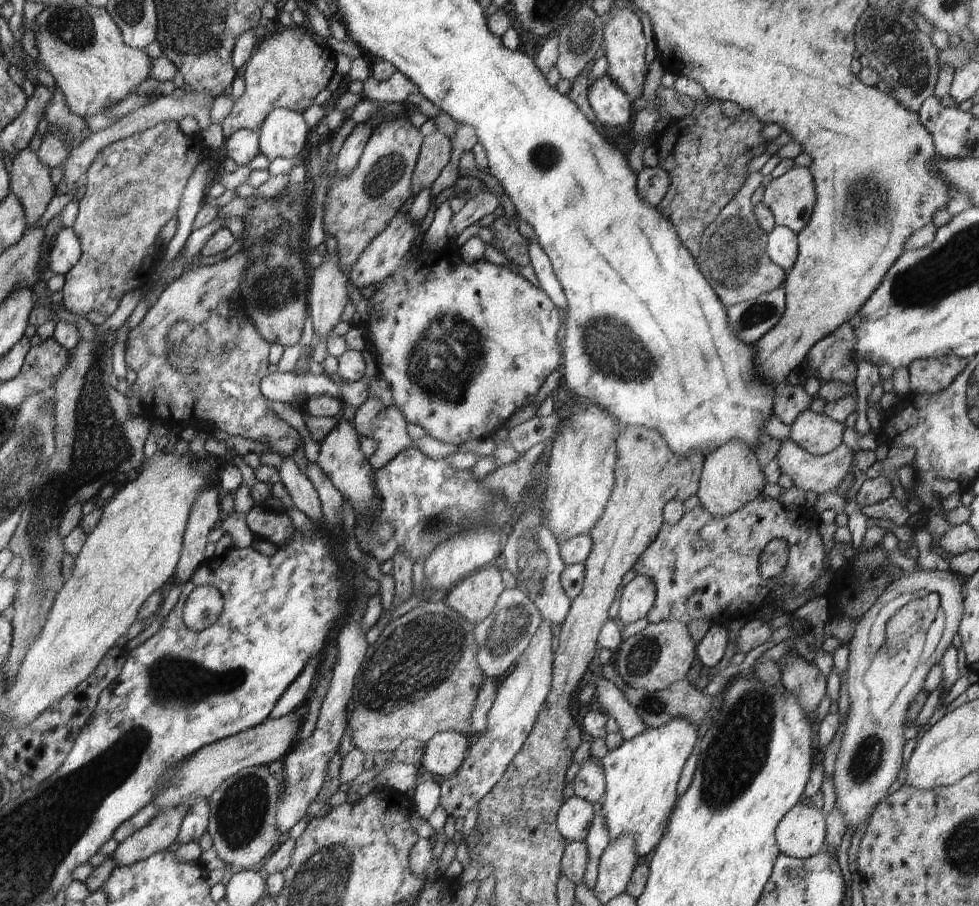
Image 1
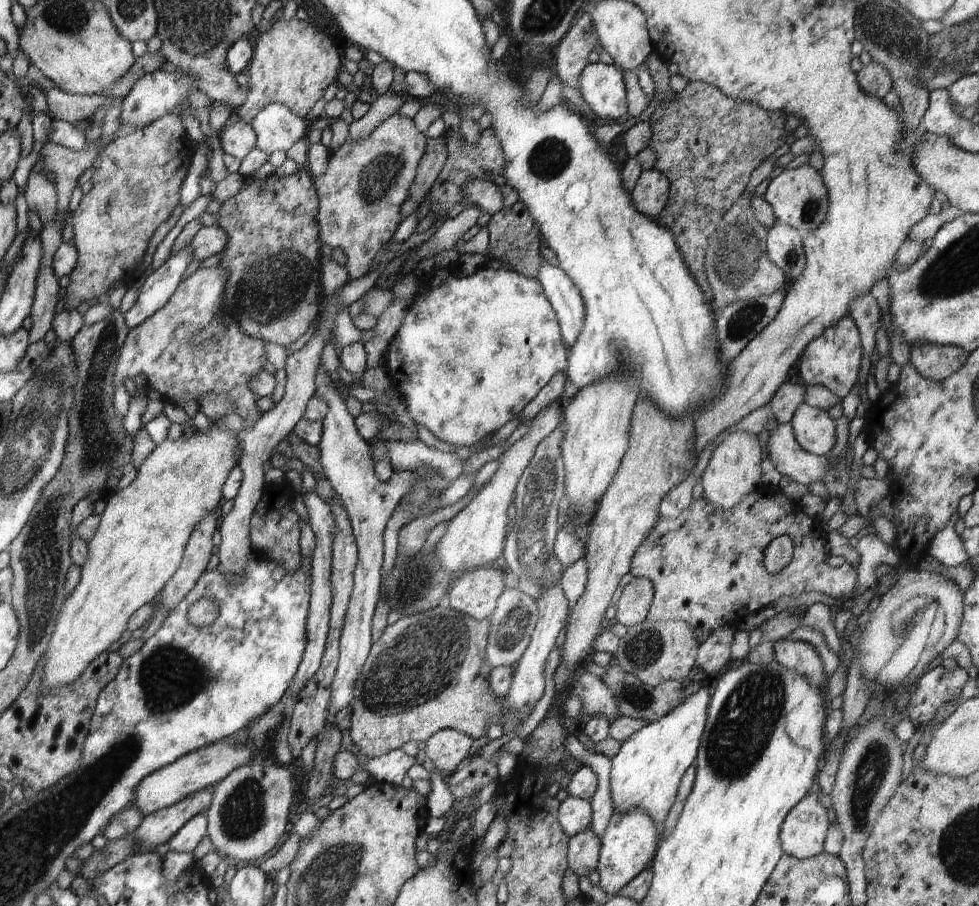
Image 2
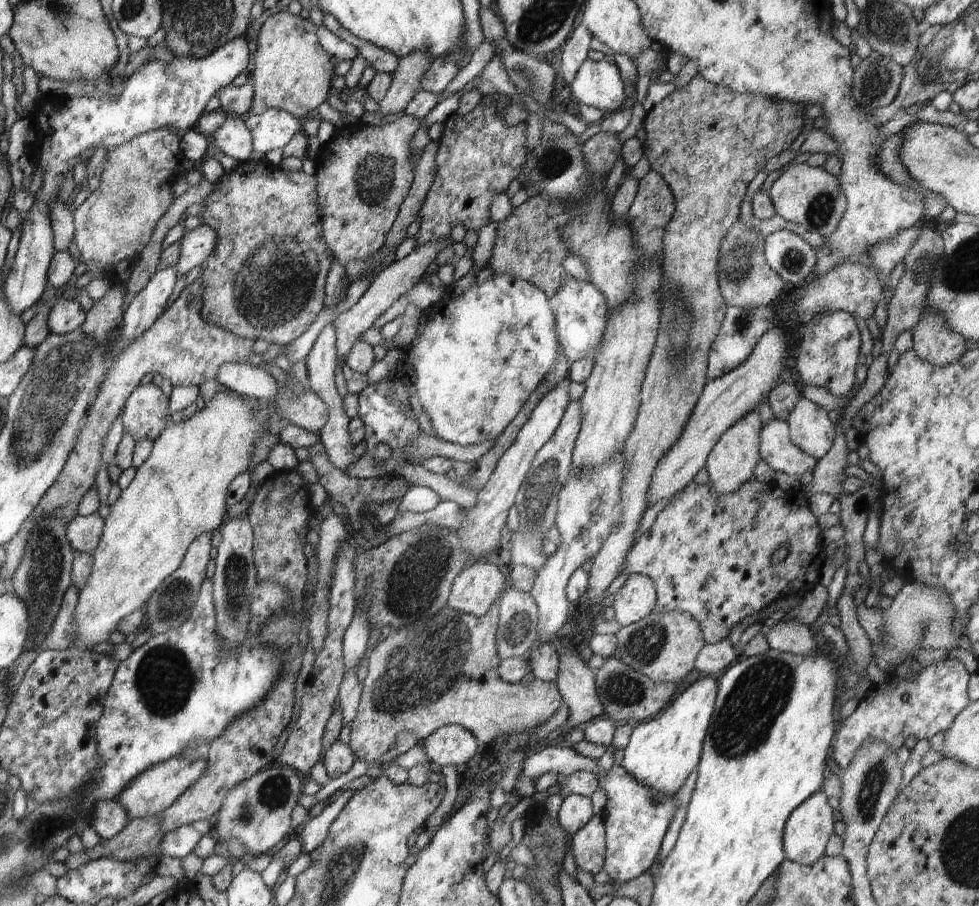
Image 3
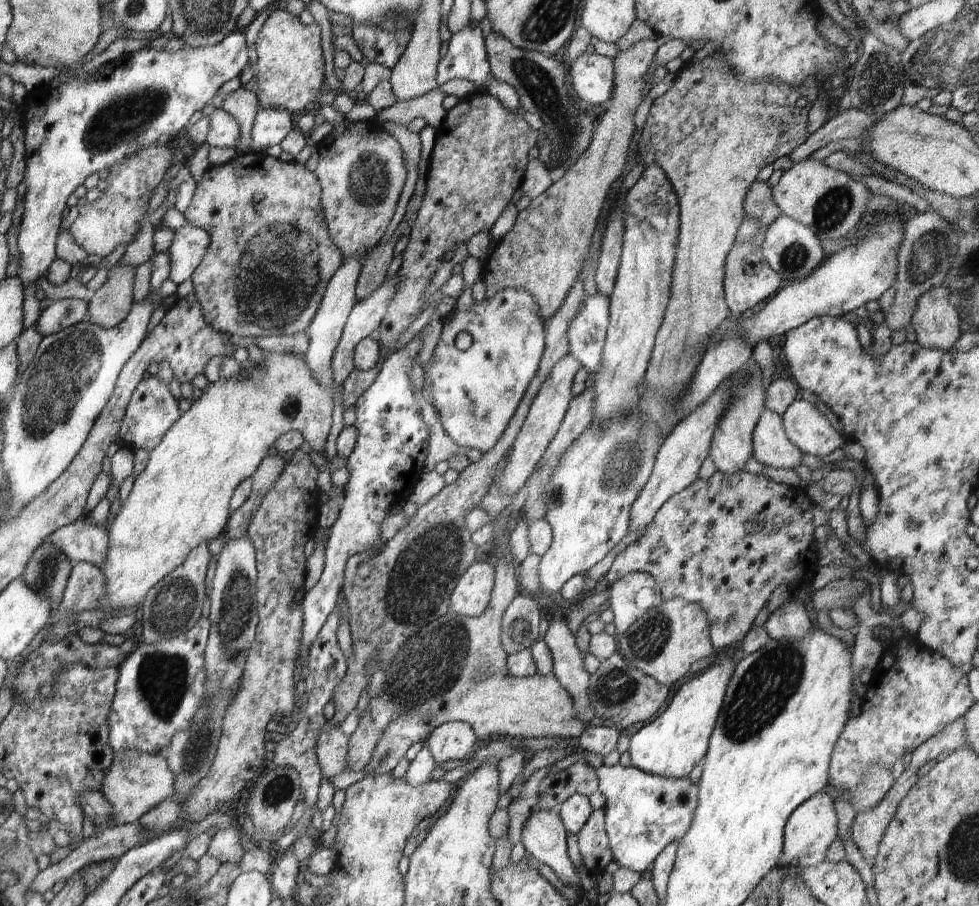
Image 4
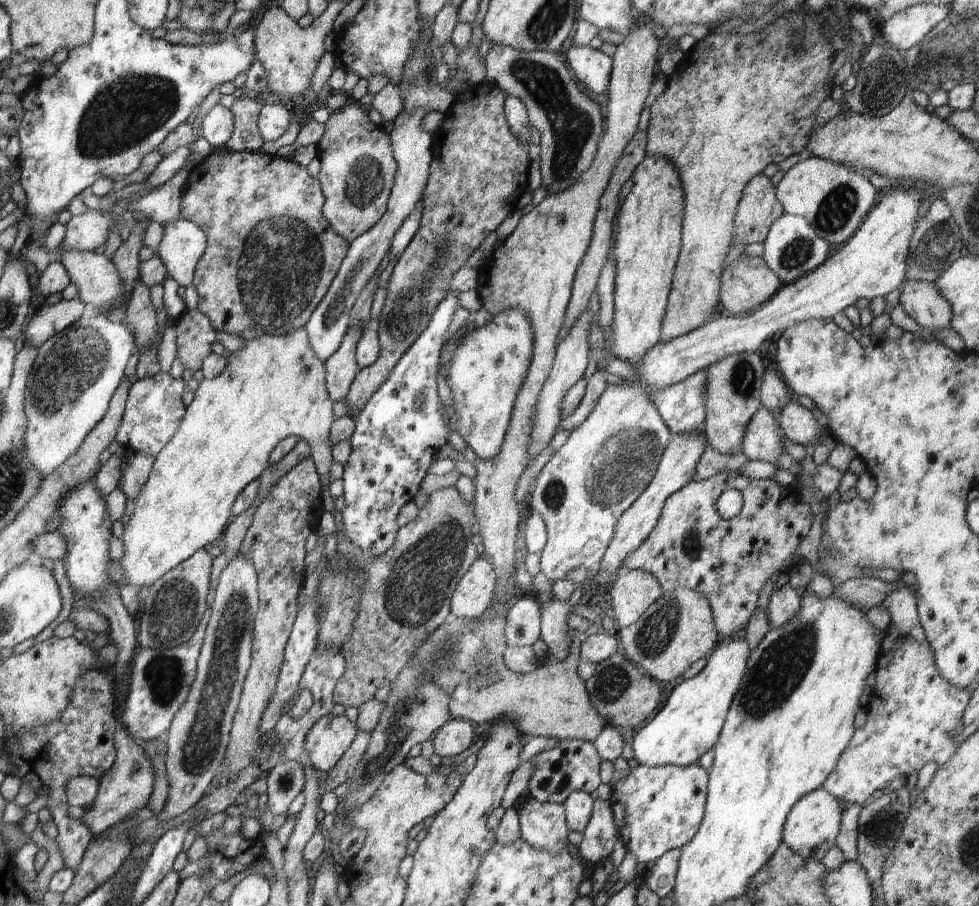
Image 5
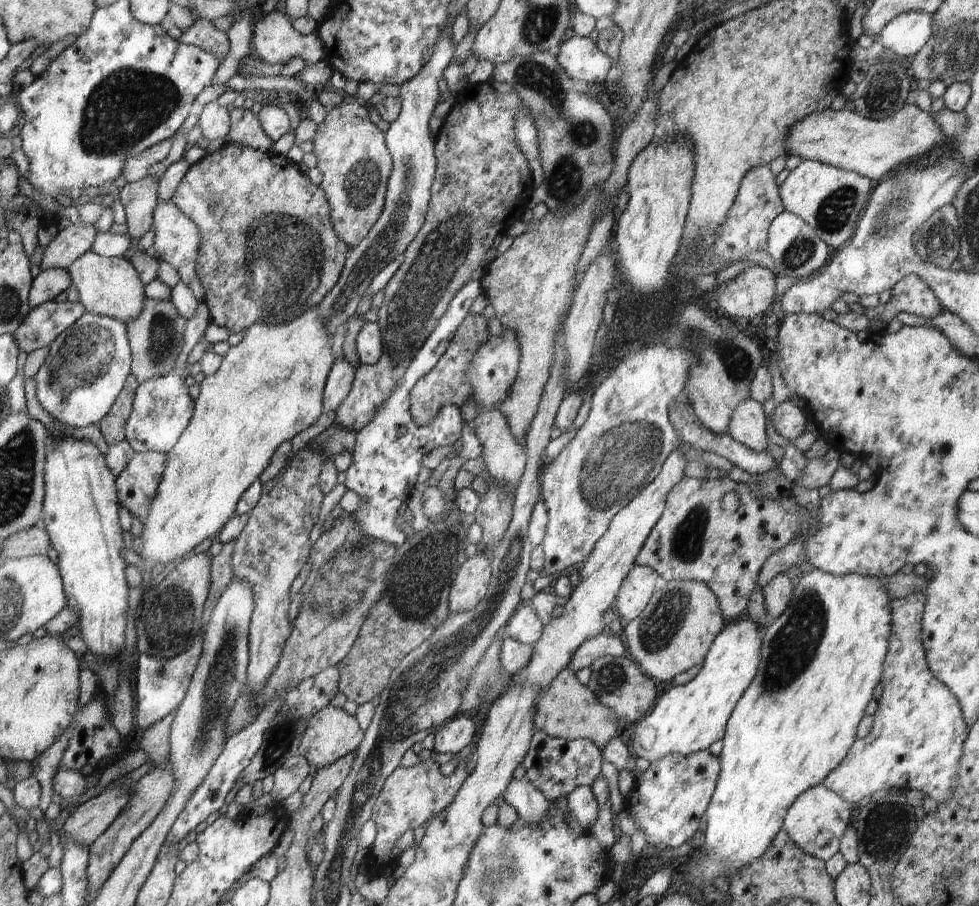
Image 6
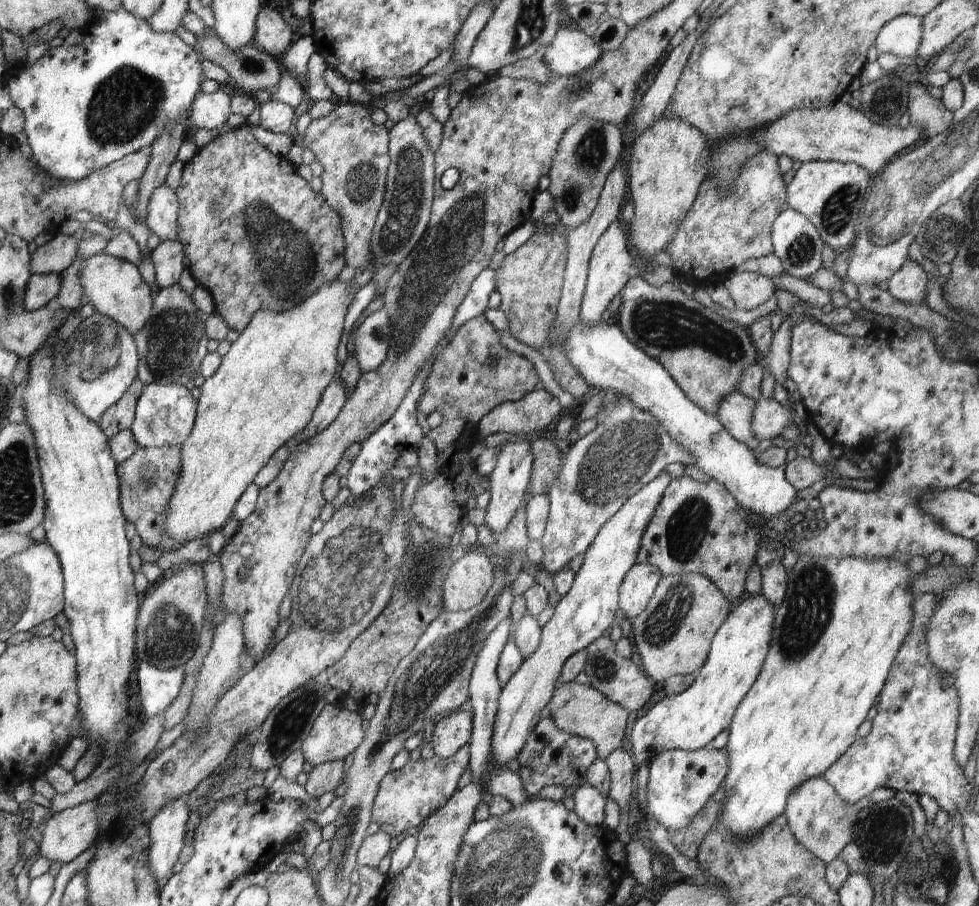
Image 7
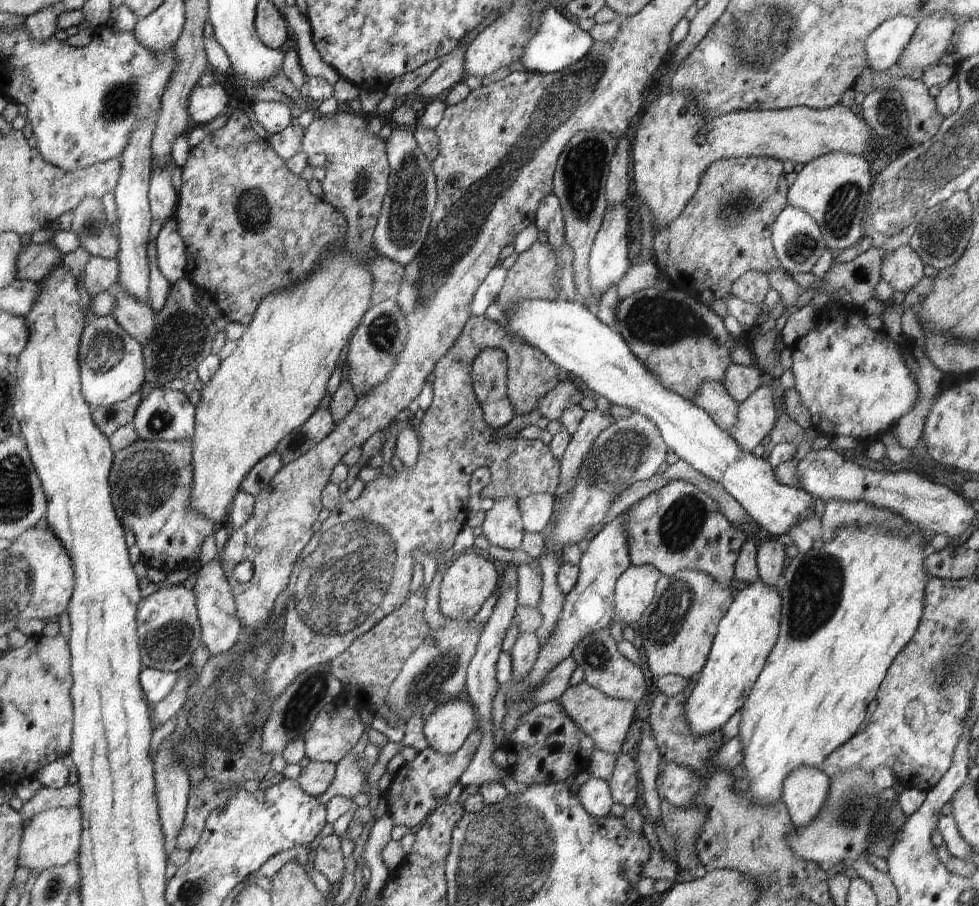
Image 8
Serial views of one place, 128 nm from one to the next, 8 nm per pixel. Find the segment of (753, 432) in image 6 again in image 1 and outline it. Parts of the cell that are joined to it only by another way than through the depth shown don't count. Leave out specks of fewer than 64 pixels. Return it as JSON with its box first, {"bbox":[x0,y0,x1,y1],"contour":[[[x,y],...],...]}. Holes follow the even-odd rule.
{"bbox":[778,437,853,495],"contour":[[[790,437],[782,442],[778,450],[778,462],[782,473],[789,476],[794,482],[794,487],[802,492],[812,491],[817,495],[822,493],[834,492],[840,483],[844,480],[848,472],[853,468],[853,452],[850,452],[844,444],[838,446],[838,449],[824,456],[814,456],[796,446]]]}

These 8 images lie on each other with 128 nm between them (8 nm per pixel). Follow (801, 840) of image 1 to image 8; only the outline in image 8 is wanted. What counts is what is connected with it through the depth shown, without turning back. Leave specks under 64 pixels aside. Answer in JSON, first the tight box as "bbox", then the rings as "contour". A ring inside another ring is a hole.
{"bbox":[781,765,830,828],"contour":[[[800,765],[795,768],[790,774],[786,775],[782,785],[781,799],[786,803],[787,811],[789,812],[791,821],[796,828],[804,826],[810,822],[825,803],[826,795],[828,794],[830,778],[820,769]]]}

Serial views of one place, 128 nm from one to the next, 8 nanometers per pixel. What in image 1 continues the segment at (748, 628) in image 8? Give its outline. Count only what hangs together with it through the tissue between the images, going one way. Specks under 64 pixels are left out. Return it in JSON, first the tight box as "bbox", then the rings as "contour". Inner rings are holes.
{"bbox":[600,718,698,861],"contour":[[[672,718],[665,726],[648,727],[648,730],[644,730],[636,738],[624,741],[620,748],[608,752],[600,760],[600,765],[604,768],[606,782],[602,816],[606,820],[608,838],[612,840],[612,838],[618,838],[618,836],[624,836],[624,834],[634,834],[636,836],[634,838],[636,854],[641,861],[649,857],[664,836],[668,820],[672,815],[676,800],[679,798],[677,796],[677,785],[680,781],[682,768],[684,768],[688,756],[694,751],[698,740],[698,731],[692,722],[688,722],[684,718]]]}

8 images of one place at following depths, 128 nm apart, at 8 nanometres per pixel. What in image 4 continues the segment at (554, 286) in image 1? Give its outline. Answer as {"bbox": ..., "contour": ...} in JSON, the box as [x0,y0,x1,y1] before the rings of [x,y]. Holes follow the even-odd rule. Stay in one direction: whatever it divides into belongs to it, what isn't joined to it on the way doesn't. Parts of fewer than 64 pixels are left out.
{"bbox":[567,293,609,373],"contour":[[[596,293],[584,297],[583,307],[567,332],[569,352],[587,368],[597,373],[609,325],[609,298]]]}

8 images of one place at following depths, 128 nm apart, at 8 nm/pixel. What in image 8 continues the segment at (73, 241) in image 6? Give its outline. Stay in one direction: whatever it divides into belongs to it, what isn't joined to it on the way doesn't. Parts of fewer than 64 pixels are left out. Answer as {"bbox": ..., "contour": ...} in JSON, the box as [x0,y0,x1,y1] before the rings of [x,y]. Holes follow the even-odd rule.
{"bbox":[15,243,61,281],"contour":[[[31,243],[18,251],[15,278],[22,281],[41,281],[54,267],[61,264],[61,256],[55,247],[46,243]]]}

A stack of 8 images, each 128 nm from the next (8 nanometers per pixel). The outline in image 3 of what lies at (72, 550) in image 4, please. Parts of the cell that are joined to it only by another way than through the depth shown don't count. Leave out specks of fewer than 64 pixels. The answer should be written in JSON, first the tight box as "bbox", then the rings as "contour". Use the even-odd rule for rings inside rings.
{"bbox":[66,512,105,556],"contour":[[[98,512],[91,515],[76,515],[66,525],[66,538],[75,552],[93,556],[103,533],[105,520]]]}

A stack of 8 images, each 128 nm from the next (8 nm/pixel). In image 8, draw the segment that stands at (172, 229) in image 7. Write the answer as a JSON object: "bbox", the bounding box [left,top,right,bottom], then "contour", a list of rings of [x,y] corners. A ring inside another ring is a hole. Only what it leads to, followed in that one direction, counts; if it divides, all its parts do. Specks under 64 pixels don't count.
{"bbox":[148,163,178,224],"contour":[[[170,163],[159,169],[151,168],[149,178],[148,200],[151,215],[154,219],[162,220],[163,224],[170,218],[172,210],[176,210],[174,202],[177,202],[178,194],[174,192],[171,181],[171,172],[175,163]]]}

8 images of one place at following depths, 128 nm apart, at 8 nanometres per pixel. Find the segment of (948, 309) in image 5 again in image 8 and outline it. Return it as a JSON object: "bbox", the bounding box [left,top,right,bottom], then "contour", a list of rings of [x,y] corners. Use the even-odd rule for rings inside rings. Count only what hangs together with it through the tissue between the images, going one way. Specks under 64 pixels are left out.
{"bbox":[880,244,924,294],"contour":[[[908,244],[899,246],[882,259],[880,274],[896,292],[907,294],[924,277],[923,270],[922,259]]]}

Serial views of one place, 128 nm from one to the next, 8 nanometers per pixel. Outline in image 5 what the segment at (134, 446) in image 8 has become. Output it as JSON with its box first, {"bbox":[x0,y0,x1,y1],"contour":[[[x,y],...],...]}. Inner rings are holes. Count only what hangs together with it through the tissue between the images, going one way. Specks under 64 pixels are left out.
{"bbox":[120,453,154,501],"contour":[[[138,453],[128,454],[126,457],[126,468],[121,472],[120,490],[124,492],[125,498],[134,501],[138,498],[142,486],[150,477],[154,457]]]}

